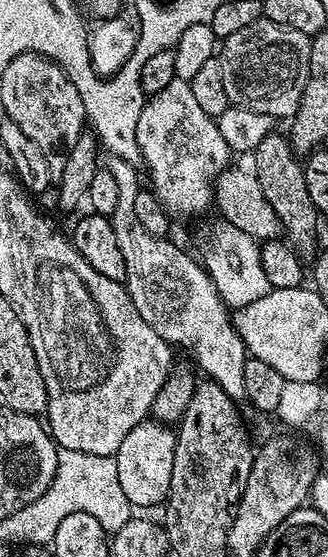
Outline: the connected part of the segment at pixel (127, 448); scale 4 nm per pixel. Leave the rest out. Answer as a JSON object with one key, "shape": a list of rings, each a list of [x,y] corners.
{"shape":[[[152,418],[140,420],[137,426],[124,436],[114,459],[120,488],[128,497],[131,507],[148,508],[160,503],[163,505],[167,501],[176,438],[177,433],[167,423],[155,422]]]}

